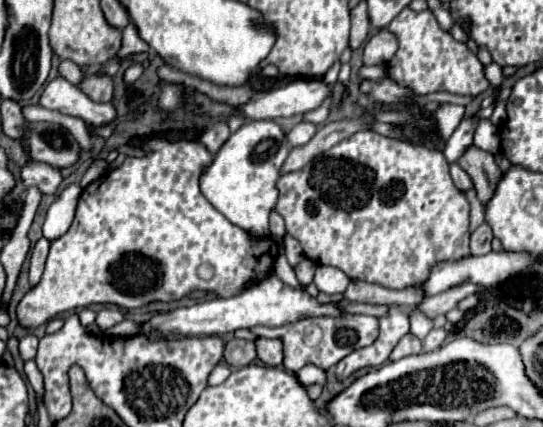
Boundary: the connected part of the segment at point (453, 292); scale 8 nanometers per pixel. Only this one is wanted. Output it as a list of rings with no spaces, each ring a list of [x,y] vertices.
[[[464,283],[460,287],[454,287],[454,289],[448,289],[440,295],[434,295],[434,297],[426,297],[422,299],[418,305],[410,307],[410,309],[420,309],[428,319],[434,319],[438,315],[444,315],[448,313],[450,309],[456,307],[456,303],[468,295],[474,295],[478,291],[478,285],[474,283]]]

